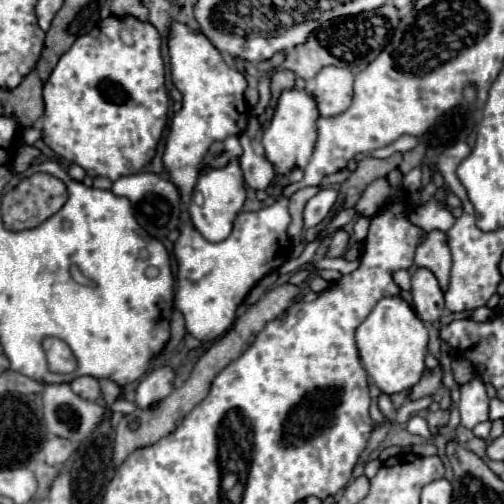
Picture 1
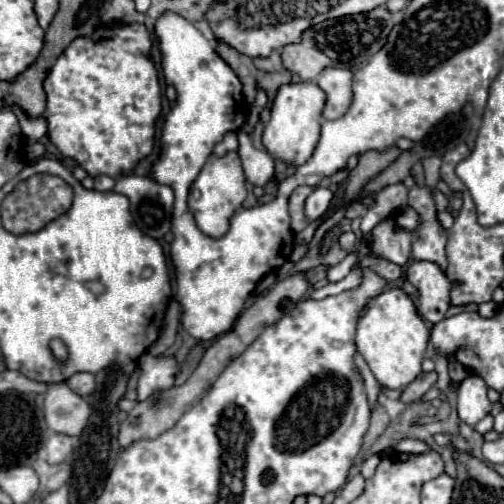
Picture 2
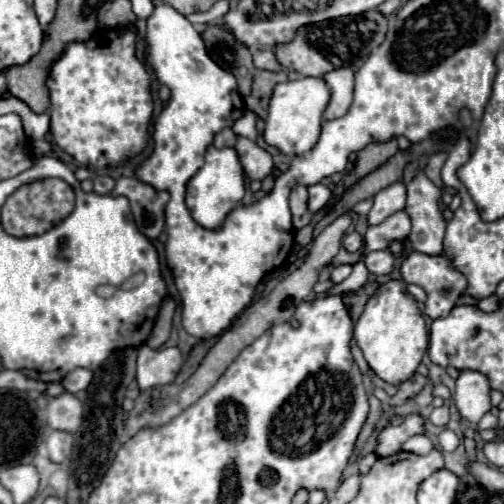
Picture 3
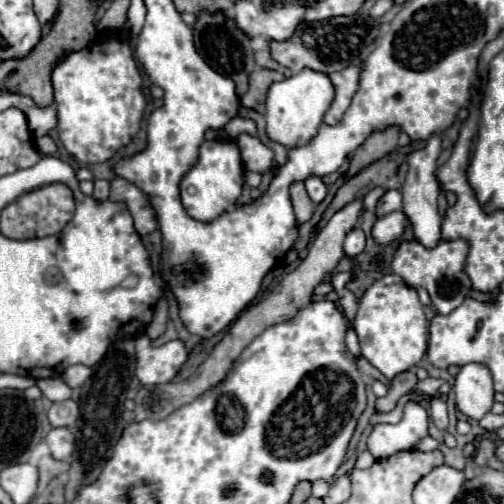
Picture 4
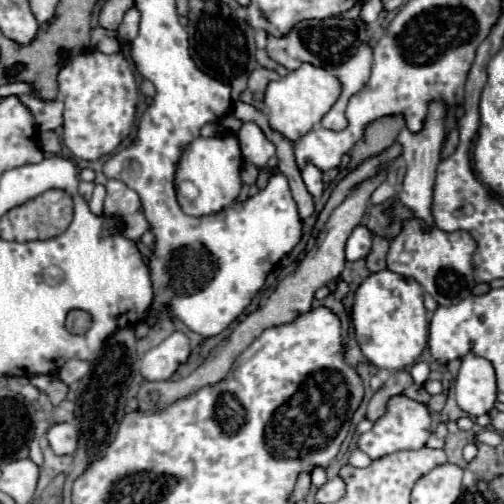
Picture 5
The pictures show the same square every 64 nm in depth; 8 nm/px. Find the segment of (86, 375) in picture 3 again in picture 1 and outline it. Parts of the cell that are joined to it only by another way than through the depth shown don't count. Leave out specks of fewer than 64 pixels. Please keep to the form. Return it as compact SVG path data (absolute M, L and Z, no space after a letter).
M92 376L76 378L76 380L70 384L70 388L72 388L78 396L82 396L82 398L86 398L86 400L98 400L98 398L102 396L102 390L100 390L98 380L92 378Z

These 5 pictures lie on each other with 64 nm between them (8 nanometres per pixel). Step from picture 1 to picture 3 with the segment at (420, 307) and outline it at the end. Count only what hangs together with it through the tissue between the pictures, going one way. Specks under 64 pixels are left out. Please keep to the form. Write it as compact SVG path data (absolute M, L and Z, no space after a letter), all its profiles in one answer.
M410 252L404 260L402 260L402 266L400 266L400 272L402 272L402 278L404 282L408 284L418 284L420 288L424 288L426 292L426 302L424 302L424 308L422 312L436 320L436 318L444 318L448 316L448 312L454 308L454 304L458 302L458 298L462 296L464 288L466 288L466 280L464 276L460 276L460 272L456 272L454 268L448 266L448 258L446 256L424 256L420 252Z

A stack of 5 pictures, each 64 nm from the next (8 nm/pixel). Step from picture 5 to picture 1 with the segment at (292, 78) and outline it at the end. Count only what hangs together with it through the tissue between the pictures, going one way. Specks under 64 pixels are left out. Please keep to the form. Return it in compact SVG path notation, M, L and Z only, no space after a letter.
M310 90L282 92L278 106L276 106L276 112L274 112L274 118L262 136L264 156L274 166L276 174L288 176L294 168L306 168L306 164L312 156L312 150L314 150L314 142L316 142L316 120L318 120L318 116L320 114L316 112L316 102L312 100Z

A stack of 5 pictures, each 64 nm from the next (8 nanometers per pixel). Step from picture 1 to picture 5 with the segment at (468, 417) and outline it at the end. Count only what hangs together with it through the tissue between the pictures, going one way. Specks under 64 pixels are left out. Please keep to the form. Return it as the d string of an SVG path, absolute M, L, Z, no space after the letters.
M466 356L454 380L454 394L458 406L470 416L486 414L496 402L494 368L480 356Z

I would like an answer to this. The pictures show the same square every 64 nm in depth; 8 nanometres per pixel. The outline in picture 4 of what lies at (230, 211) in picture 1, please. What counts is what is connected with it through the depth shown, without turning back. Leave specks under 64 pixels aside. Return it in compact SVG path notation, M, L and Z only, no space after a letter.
M208 140L200 146L200 160L196 166L184 176L182 188L182 204L186 212L200 222L212 222L220 214L224 214L234 202L240 198L244 185L244 167L240 160L240 152L232 140L224 140L224 144L216 140Z

